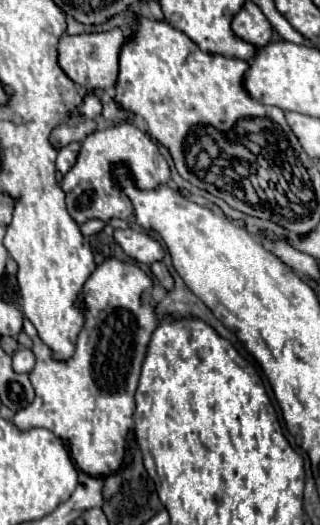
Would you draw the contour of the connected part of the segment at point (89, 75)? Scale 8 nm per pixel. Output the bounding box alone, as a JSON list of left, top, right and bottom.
[59,28,133,88]

